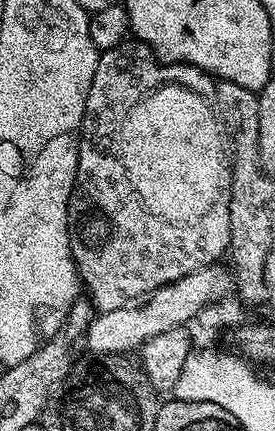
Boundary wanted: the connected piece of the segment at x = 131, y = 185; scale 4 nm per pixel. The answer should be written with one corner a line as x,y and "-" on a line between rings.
135,39
124,41
118,47
110,47
100,53
98,59
98,67
94,67
94,83
90,83
90,91
86,95
86,111
84,112
84,121
80,125
78,134
80,142
80,154
78,155
78,167
76,168
76,182
72,188
72,199
68,202
68,220
70,222
70,251
72,252
72,262
76,265
76,272
79,274
83,288
88,289
87,296
90,298
93,306
99,312
118,311
118,307
126,307
127,305
139,302
148,296
149,293
156,289
161,289
163,285
173,285
178,279
182,279
186,275
190,275
199,269
205,269
207,265
217,264
221,260
220,256
227,254
230,249
230,195
232,194
232,163
230,160
229,150
226,148
226,126
214,104
214,81
211,76
205,74
203,69
199,69
196,65
169,65
160,60
159,57
152,54
149,45

